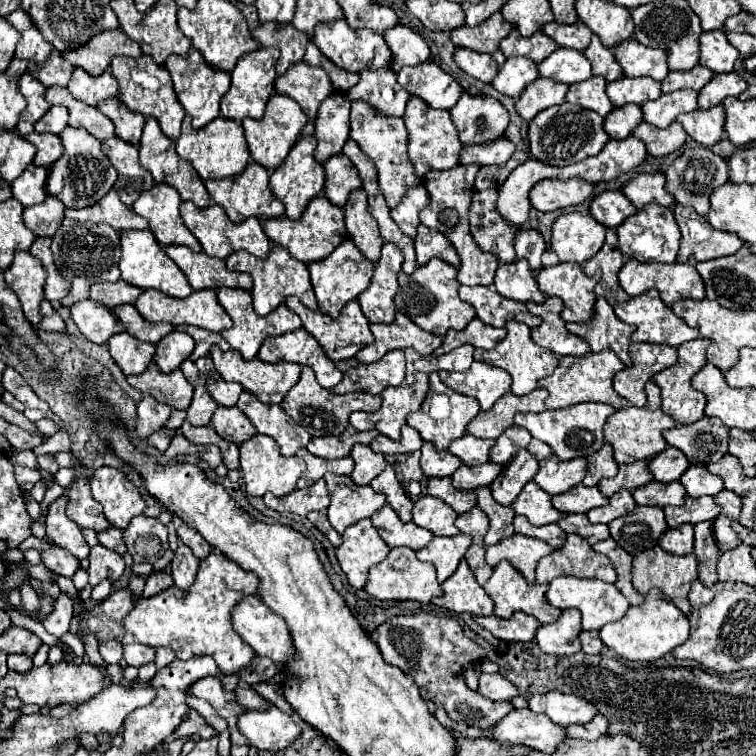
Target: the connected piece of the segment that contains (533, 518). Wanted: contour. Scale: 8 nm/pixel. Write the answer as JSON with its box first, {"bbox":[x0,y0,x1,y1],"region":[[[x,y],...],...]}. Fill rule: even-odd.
{"bbox":[512,481,564,525],"region":[[[534,481],[526,483],[512,507],[518,515],[524,515],[532,525],[548,525],[564,517],[550,505],[550,495],[546,495]]]}

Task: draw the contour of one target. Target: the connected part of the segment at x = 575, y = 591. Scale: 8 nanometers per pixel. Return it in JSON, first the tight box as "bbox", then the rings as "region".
{"bbox":[546,575,630,631],"region":[[[570,575],[554,579],[548,587],[546,599],[550,605],[554,605],[558,609],[568,609],[568,607],[578,609],[582,613],[582,629],[584,631],[602,629],[606,623],[618,621],[630,607],[626,597],[614,585],[608,585],[600,579],[580,579],[580,577],[570,577]]]}

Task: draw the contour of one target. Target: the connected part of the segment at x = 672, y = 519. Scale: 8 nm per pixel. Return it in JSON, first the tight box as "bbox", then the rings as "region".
{"bbox":[664,495,720,527],"region":[[[704,495],[698,499],[684,497],[684,505],[680,505],[680,507],[668,505],[668,507],[664,507],[664,513],[666,513],[668,527],[678,527],[682,523],[696,525],[698,521],[714,521],[718,517],[720,509],[712,497]]]}

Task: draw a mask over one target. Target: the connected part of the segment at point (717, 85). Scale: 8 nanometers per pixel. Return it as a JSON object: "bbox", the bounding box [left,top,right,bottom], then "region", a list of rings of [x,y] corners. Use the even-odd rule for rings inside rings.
{"bbox":[698,71,746,109],"region":[[[730,71],[730,73],[714,75],[712,81],[708,81],[700,89],[700,93],[698,93],[698,107],[700,109],[710,109],[714,105],[720,105],[730,95],[738,97],[742,91],[746,91],[746,81],[738,73]]]}

